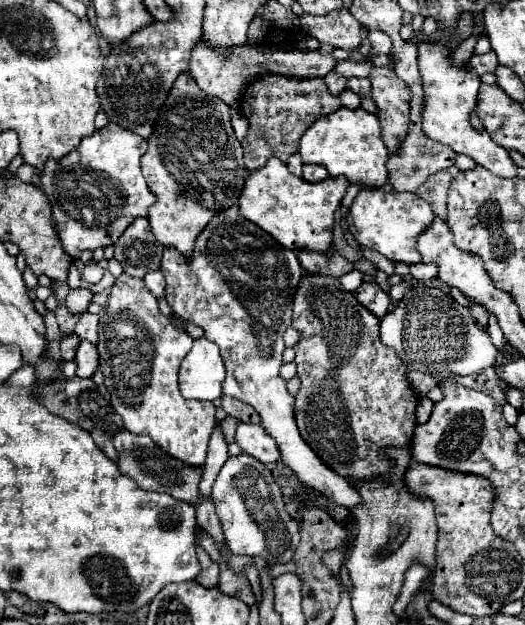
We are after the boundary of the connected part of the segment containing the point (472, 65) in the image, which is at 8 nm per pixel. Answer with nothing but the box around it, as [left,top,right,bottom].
[465,51,499,75]

